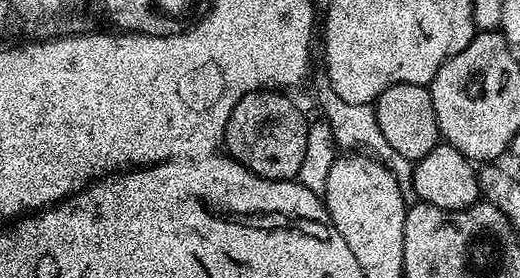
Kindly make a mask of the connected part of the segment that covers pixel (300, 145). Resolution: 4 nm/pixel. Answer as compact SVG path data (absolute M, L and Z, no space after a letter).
M262 89L247 93L239 101L239 105L235 105L235 109L231 109L231 117L225 126L224 150L229 150L226 152L238 163L242 163L251 173L264 179L296 180L304 154L307 152L309 123L304 119L302 108L298 104L293 104L285 95L288 94L277 89Z

